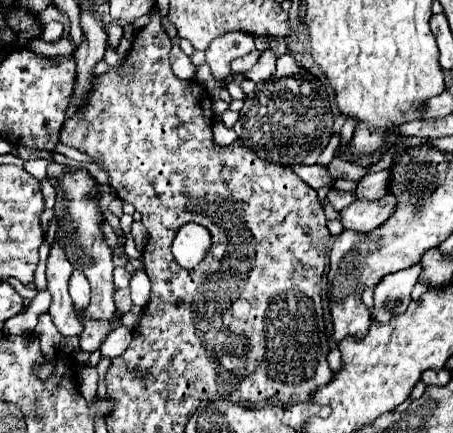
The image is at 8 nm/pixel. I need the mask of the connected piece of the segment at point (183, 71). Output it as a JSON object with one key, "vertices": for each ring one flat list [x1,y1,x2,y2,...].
{"vertices":[[172,42,172,52,170,52,170,64,172,64,172,72,182,78,182,80,192,80,196,74,194,64,190,62,190,58,180,50,180,46,176,42]]}

